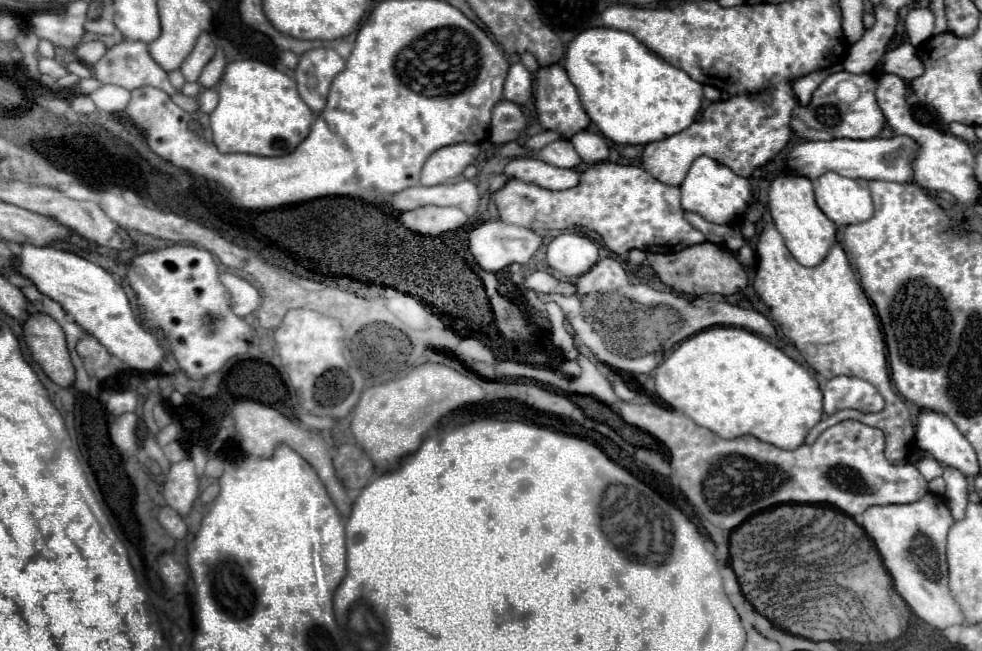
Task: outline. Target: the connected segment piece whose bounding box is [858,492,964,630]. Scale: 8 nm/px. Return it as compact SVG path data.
M926 494L918 502L912 504L888 504L888 506L870 506L860 518L860 526L866 530L866 534L876 542L884 566L888 568L890 576L894 578L894 586L900 592L900 596L908 602L912 612L922 618L926 624L934 628L948 628L952 624L964 624L962 612L958 612L958 606L948 594L948 566L946 566L946 534L950 524L954 522L946 502L942 496Z

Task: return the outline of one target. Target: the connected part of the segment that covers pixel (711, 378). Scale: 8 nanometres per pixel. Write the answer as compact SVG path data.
M714 326L686 338L654 370L654 382L662 402L722 438L750 434L794 450L822 418L822 390L812 372L744 328Z

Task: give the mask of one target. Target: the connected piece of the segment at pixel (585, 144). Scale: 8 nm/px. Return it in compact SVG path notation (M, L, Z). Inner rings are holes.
M580 132L570 140L578 152L578 156L582 158L582 162L586 164L598 164L608 160L608 144L604 140L604 136L594 134L594 132Z

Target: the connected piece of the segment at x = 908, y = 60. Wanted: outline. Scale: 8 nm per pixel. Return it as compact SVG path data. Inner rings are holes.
M904 42L902 46L886 52L884 58L880 60L880 64L876 66L876 70L880 70L880 68L882 68L882 72L896 74L896 76L904 78L906 82L924 74L924 64L920 62L916 48L908 42Z

